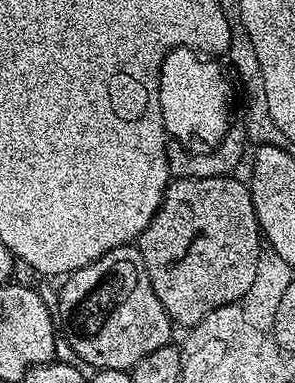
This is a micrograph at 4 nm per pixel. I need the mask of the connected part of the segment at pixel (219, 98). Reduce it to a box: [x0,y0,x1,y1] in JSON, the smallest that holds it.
[159,46,232,146]

